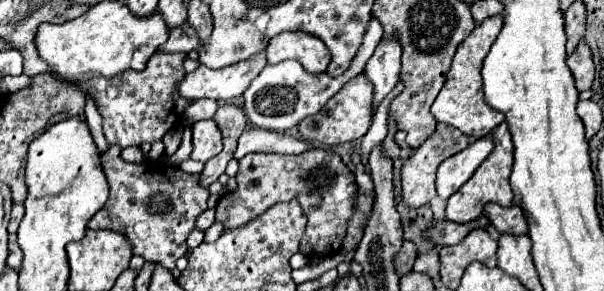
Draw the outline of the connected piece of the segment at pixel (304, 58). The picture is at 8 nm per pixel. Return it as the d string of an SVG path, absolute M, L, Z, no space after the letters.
M286 31L272 37L266 47L266 59L268 65L276 65L286 59L296 59L306 71L324 73L330 61L330 53L318 37L312 37L302 31Z

